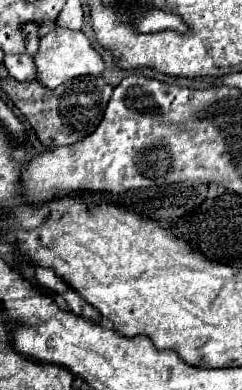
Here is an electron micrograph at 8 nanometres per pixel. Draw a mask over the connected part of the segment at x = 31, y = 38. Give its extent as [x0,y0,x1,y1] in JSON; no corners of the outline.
[26,23,38,57]

